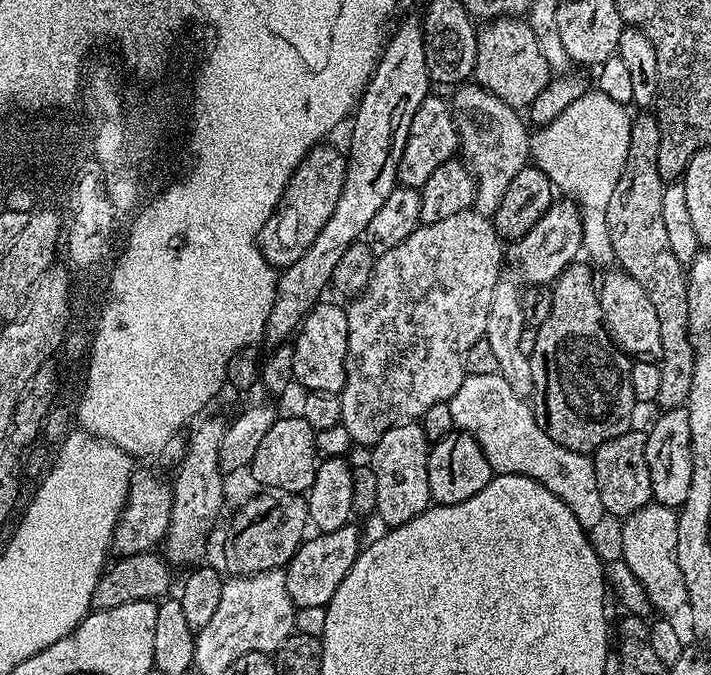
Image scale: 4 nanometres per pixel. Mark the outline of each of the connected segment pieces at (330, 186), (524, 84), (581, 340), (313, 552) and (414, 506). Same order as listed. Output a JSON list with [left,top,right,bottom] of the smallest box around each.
[[260,142,348,270],[474,18,550,110],[532,262,638,453],[286,522,362,609],[370,422,430,530]]

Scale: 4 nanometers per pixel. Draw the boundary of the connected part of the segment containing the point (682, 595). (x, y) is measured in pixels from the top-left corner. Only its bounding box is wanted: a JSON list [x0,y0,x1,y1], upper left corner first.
[620,502,688,614]

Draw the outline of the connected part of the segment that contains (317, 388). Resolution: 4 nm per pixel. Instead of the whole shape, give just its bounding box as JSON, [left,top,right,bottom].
[292,304,348,394]

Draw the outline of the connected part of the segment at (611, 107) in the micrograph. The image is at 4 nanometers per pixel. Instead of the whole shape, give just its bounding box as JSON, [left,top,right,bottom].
[530,90,633,266]

